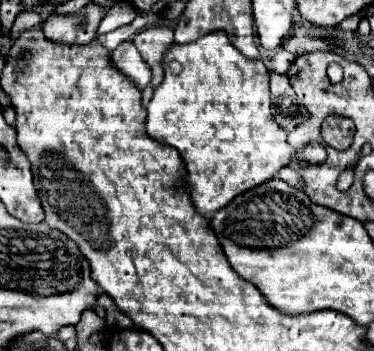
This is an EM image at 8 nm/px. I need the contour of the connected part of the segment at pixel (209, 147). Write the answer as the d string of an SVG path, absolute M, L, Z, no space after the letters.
M224 32L206 34L206 36L202 36L200 40L196 40L196 42L192 42L192 44L182 44L182 46L174 44L174 46L166 52L166 56L164 56L164 80L162 80L162 84L154 90L154 96L152 96L150 104L148 104L146 128L148 128L148 136L150 136L150 138L154 138L154 140L158 140L158 142L164 142L164 144L170 144L170 146L174 146L174 148L180 152L182 160L184 160L184 164L186 164L186 166L184 166L184 168L186 168L184 184L186 184L186 188L188 188L188 192L190 192L190 200L192 200L192 204L194 204L194 208L196 208L198 214L208 216L210 212L218 212L218 210L224 208L230 200L234 200L238 194L242 194L242 192L246 192L246 190L252 190L252 188L256 188L256 186L272 180L272 178L278 178L278 172L280 172L282 168L290 166L294 160L300 162L302 166L318 166L318 164L324 164L324 160L326 160L326 150L322 148L320 142L308 142L308 144L304 146L304 150L294 150L294 148L288 144L286 132L278 126L278 122L274 120L274 114L272 114L269 78L270 76L268 76L268 70L266 70L264 62L262 62L262 60L248 60L246 56L242 56L242 54L230 44L230 40L228 40L228 36L226 36Z

